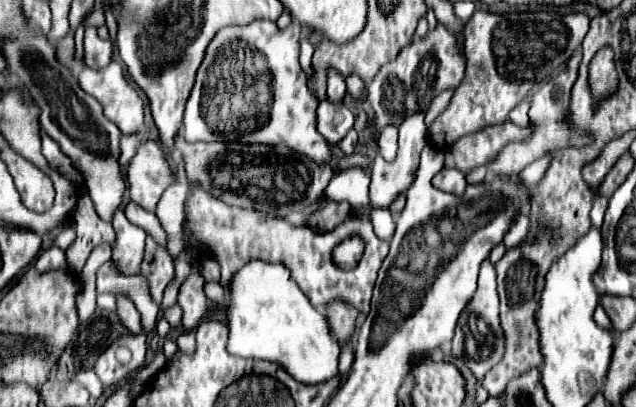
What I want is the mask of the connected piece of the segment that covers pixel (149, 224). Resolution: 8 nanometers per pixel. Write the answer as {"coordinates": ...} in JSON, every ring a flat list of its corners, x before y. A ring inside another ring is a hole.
{"coordinates":[[131,201,131,203,125,207,125,217,127,217,133,225,137,225,137,227,149,231,149,233,153,233,163,245,167,245,167,235,165,235,163,227,159,225,155,213,151,213,151,211,147,211,147,209,143,209,141,205,135,205,135,203]]}

